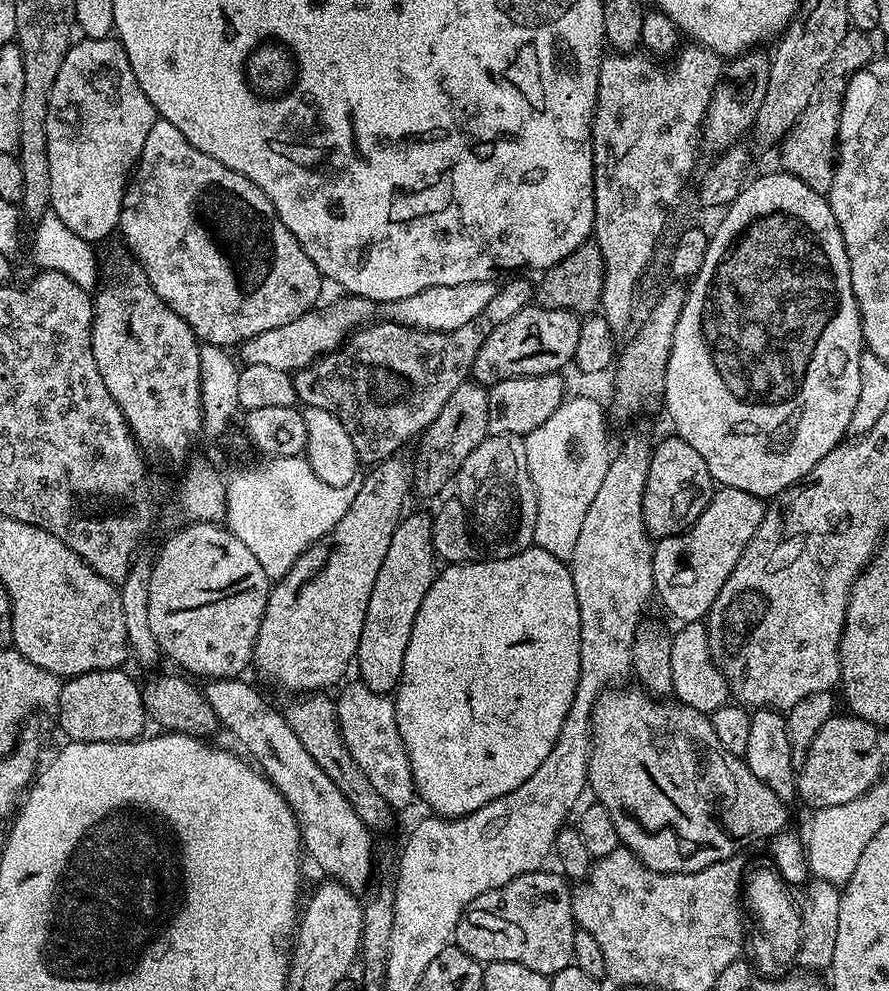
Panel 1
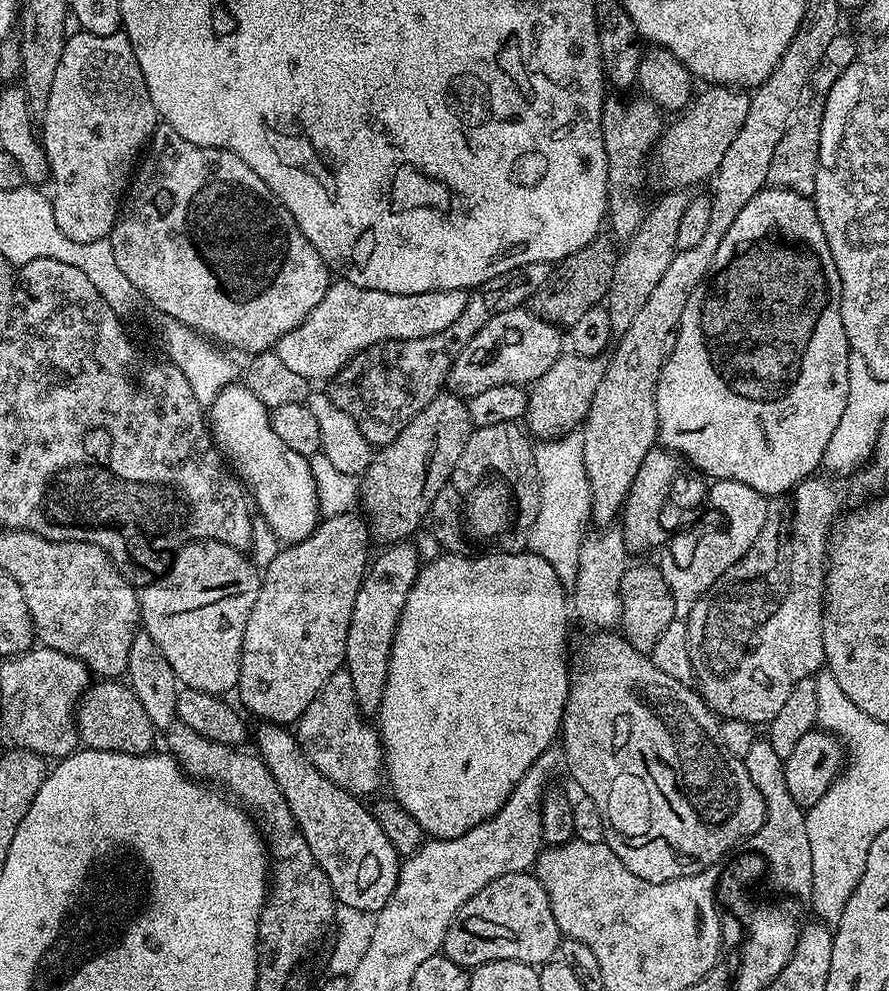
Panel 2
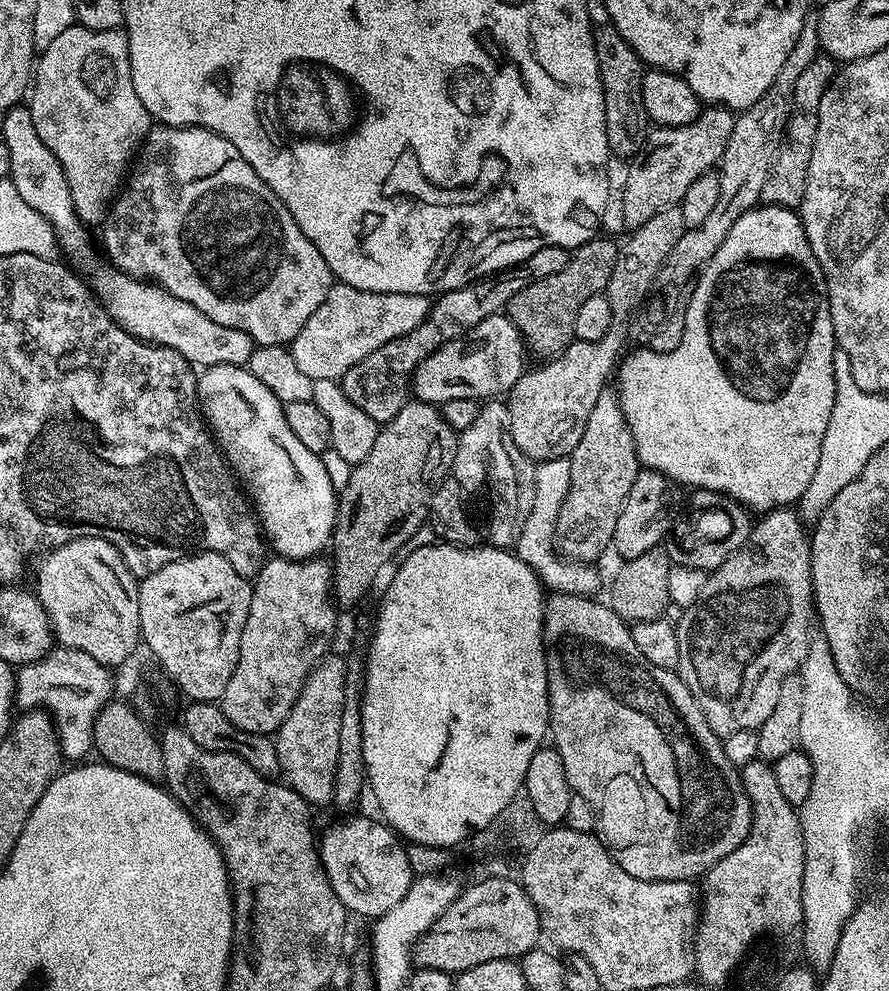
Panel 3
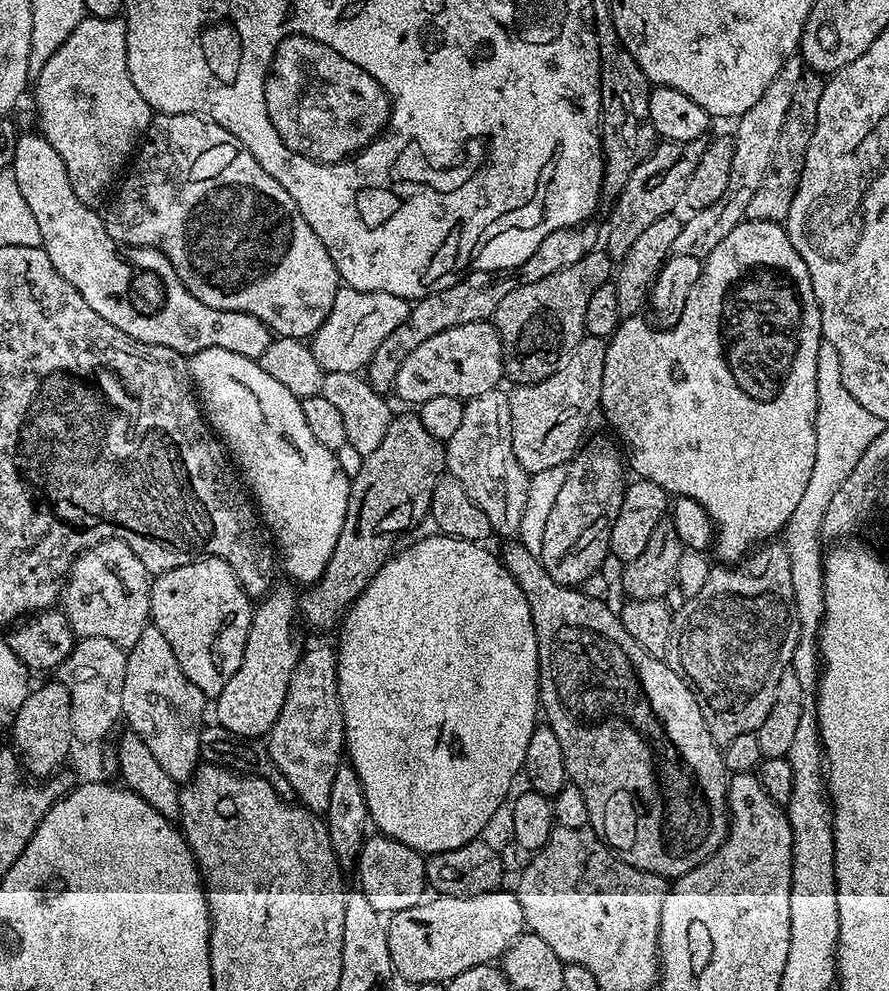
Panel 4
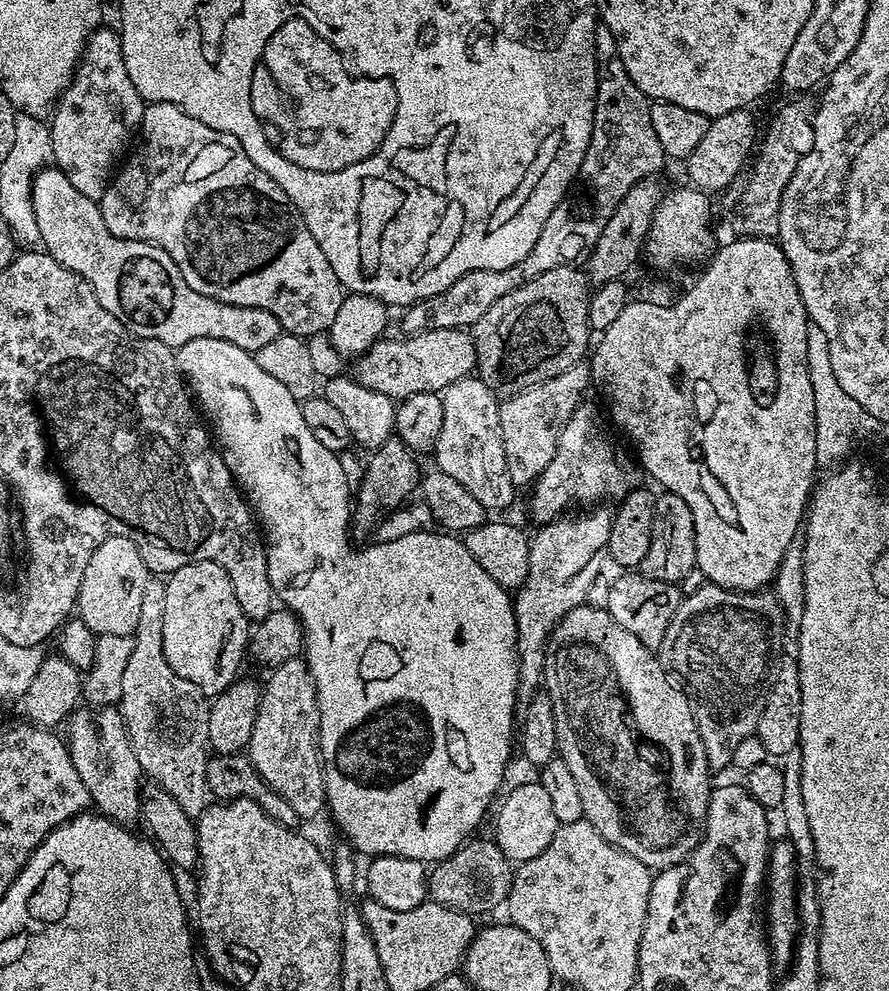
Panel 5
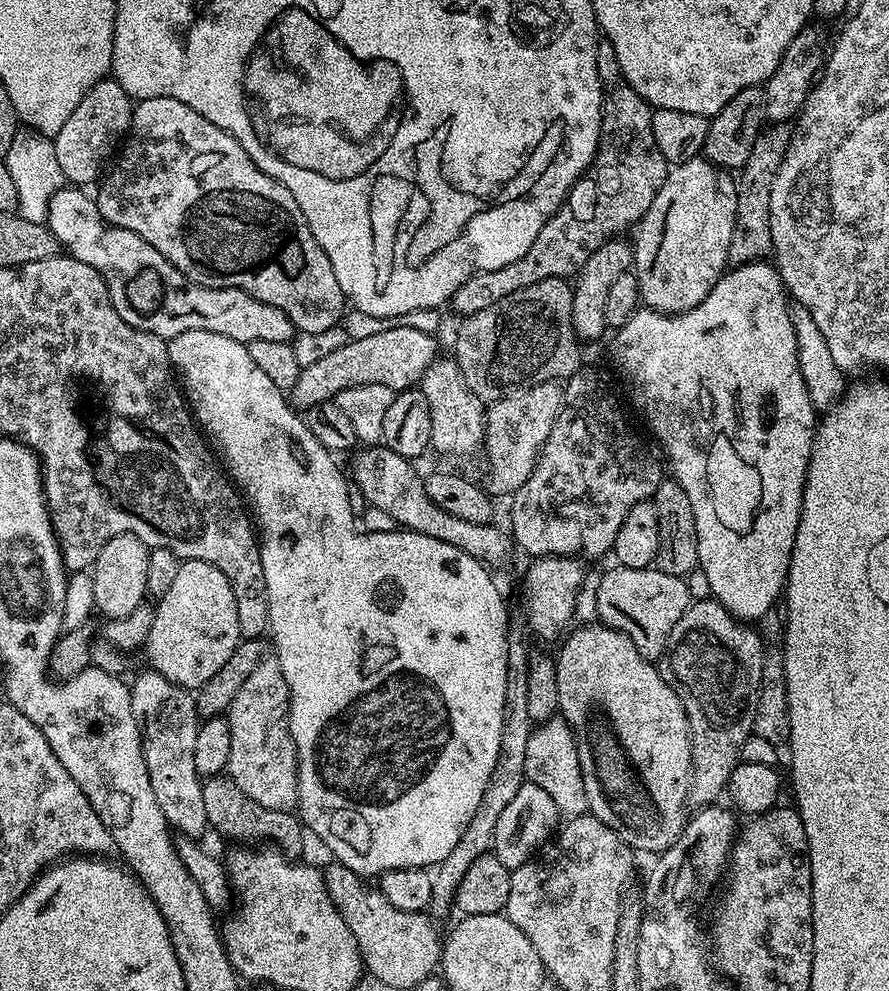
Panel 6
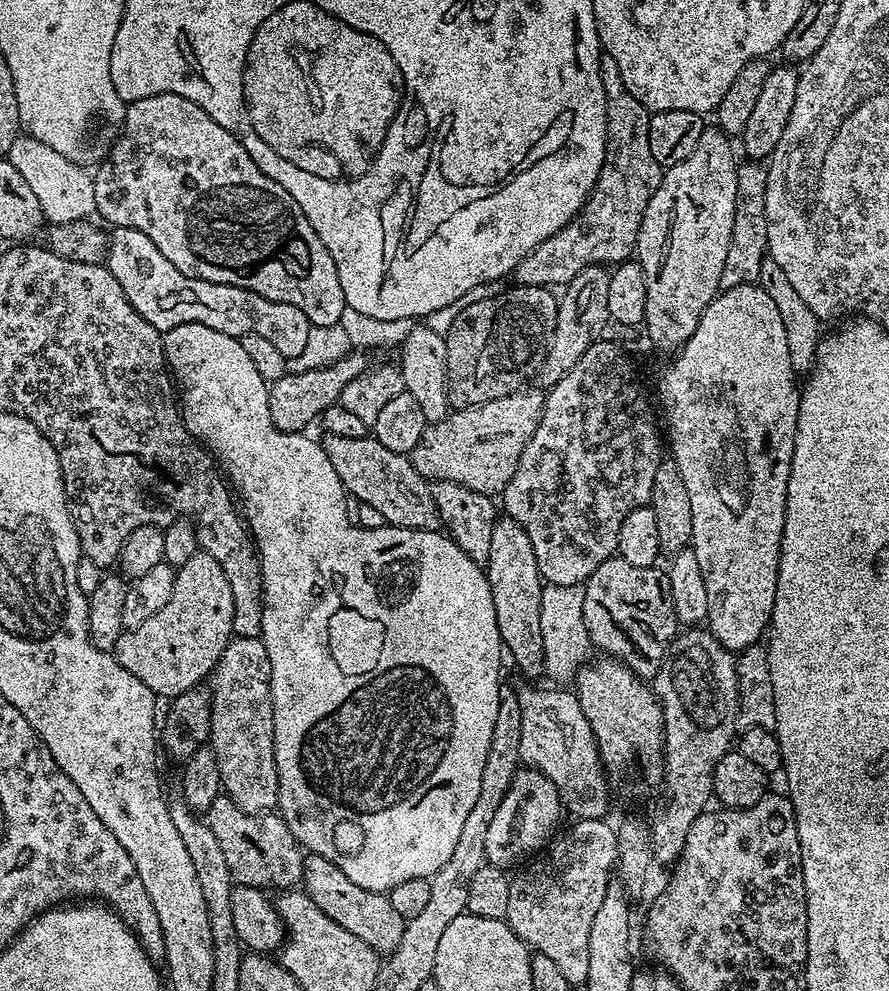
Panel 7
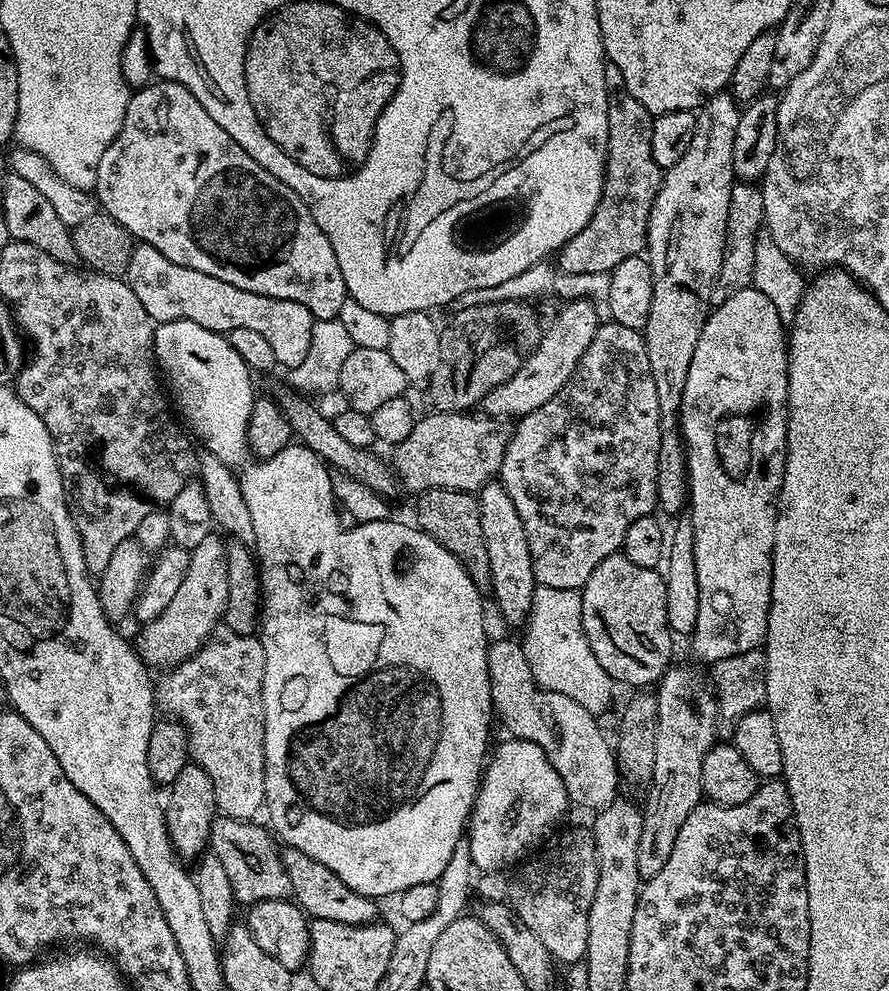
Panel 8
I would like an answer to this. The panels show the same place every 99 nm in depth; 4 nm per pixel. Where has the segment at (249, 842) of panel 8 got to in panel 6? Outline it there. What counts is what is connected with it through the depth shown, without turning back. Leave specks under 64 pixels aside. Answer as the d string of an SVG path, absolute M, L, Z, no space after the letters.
M227 774L207 777L203 785L202 799L206 806L208 827L213 833L221 832L222 835L236 840L232 842L267 842L289 858L303 857L300 855L304 852L306 829L299 815L282 810L266 810L266 806L258 806L258 802L248 797L238 787L238 782L231 780Z

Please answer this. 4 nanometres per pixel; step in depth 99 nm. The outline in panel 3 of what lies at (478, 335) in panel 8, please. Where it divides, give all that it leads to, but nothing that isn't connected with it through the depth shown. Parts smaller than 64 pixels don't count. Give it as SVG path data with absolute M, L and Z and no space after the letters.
M597 238L586 242L569 255L566 266L550 278L531 280L522 290L510 298L506 314L518 326L527 351L540 358L555 358L565 352L576 340L574 314L586 302L586 298L601 295L607 289L610 274L614 274L614 262L618 262L620 249L617 241Z

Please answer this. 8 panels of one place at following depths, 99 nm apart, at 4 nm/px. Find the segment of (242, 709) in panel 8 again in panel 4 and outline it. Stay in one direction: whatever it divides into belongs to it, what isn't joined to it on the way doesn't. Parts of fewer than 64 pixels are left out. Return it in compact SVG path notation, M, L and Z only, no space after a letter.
M331 647L312 648L309 652L307 649L292 671L286 702L266 737L266 747L274 766L278 766L292 787L295 799L309 812L327 813L330 785L342 762L343 743L344 721L336 682L336 653Z

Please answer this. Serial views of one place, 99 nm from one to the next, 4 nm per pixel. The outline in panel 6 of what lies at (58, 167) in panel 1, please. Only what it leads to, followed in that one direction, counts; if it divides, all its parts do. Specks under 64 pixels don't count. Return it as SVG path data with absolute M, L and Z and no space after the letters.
M115 78L98 81L82 98L82 102L78 102L74 114L66 118L62 130L58 130L54 138L58 166L69 185L88 186L84 184L92 183L95 185L101 179L114 149L125 139L127 130L132 124L133 107L132 97L126 94L126 90L122 90L122 86Z

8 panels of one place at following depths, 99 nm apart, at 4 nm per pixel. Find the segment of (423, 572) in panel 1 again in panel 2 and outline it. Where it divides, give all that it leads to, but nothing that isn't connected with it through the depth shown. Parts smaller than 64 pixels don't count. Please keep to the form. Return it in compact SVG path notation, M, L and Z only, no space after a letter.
M415 543L390 544L383 551L377 560L375 557L368 565L368 573L358 590L358 598L354 598L350 634L346 634L344 668L350 674L350 682L354 682L356 701L365 714L379 713L380 706L384 703L396 627L400 624L400 615L404 613L410 590L422 567L422 559L416 551Z

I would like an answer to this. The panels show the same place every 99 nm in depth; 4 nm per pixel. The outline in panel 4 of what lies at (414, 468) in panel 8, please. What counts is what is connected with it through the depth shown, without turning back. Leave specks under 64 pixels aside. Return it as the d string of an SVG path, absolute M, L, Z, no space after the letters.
M600 338L580 340L546 379L511 389L508 405L512 450L525 472L531 474L550 470L550 466L567 465L576 455L585 439L584 431L592 411L600 408L602 370L606 360L604 346L605 341Z

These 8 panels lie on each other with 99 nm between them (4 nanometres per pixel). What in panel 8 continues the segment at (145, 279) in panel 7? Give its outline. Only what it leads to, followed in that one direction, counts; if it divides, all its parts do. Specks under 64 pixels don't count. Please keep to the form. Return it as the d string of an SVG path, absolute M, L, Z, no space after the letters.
M143 242L133 247L126 279L153 321L193 320L198 326L206 326L206 330L221 334L239 328L255 330L270 342L277 365L285 369L302 365L309 353L314 317L298 302L238 290L238 286L230 286L230 282L222 282L222 278L210 278L210 274L170 262L170 258L154 250L154 246Z

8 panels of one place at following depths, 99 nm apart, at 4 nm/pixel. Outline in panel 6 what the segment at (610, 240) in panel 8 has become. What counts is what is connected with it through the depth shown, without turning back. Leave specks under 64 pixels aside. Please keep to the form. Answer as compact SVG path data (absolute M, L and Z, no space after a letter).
M601 39L596 46L596 65L600 75L601 84L605 85L604 105L600 115L600 141L596 147L596 153L589 164L588 169L576 180L576 185L568 191L568 196L564 199L554 215L538 230L538 238L510 266L502 266L498 270L486 270L476 272L452 295L450 308L457 312L457 317L463 318L470 314L478 314L478 310L486 310L486 306L494 306L494 302L502 302L502 298L510 298L514 290L522 290L526 286L534 286L534 282L542 282L546 278L575 277L582 265L588 261L590 254L598 250L598 246L605 244L607 240L619 237L624 231L635 229L636 225L650 210L650 202L658 194L662 182L666 182L670 165L666 158L662 158L662 150L658 150L658 142L654 142L654 130L652 129L653 109L641 96L628 84L624 83L624 76L618 66L618 58L610 46L610 42Z

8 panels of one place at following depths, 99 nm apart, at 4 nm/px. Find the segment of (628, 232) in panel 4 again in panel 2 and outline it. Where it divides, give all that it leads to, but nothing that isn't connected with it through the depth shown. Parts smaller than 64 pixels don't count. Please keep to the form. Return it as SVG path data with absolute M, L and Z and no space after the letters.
M708 86L705 92L695 97L694 103L676 120L667 125L660 133L654 149L654 164L660 180L668 190L688 190L691 184L711 181L718 166L722 166L722 157L734 138L738 138L738 130L742 130L742 122L746 122L746 114L750 114L751 95L735 86Z

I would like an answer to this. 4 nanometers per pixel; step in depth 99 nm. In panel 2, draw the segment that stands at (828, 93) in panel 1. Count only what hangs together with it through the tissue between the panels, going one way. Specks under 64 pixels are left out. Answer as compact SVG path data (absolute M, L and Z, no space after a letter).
M837 34L834 38L830 38L826 50L822 50L822 58L818 58L818 66L812 72L810 81L811 91L814 90L816 93L813 94L812 100L810 96L797 108L796 115L789 123L786 134L782 134L778 146L774 146L774 158L770 158L770 170L768 171L768 184L771 187L790 190L794 194L809 198L814 194L824 98L834 86L834 82L838 82L842 70L846 70L846 66L850 66L850 62L854 62L858 55L855 42L844 35Z

